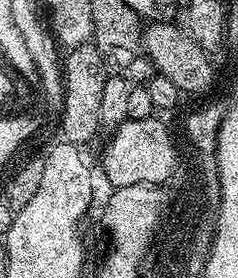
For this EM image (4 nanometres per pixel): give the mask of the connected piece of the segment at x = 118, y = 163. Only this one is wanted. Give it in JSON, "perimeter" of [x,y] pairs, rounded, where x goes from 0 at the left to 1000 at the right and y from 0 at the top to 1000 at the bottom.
{"perimeter":[[[643,417],[613,432],[542,432],[466,471],[471,500],[437,540],[437,626],[454,637],[458,673],[597,662],[672,669],[748,612],[739,525],[723,482]]]}

